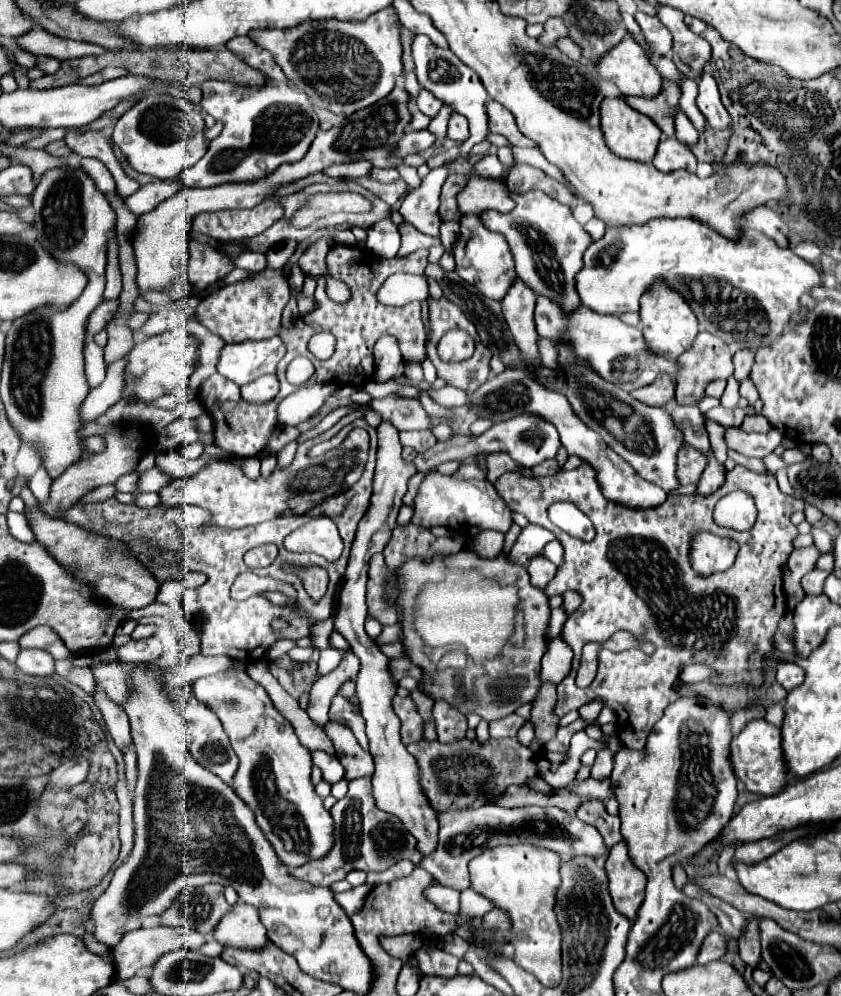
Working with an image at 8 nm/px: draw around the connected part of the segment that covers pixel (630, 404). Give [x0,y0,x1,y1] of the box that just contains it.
[559,347,683,491]

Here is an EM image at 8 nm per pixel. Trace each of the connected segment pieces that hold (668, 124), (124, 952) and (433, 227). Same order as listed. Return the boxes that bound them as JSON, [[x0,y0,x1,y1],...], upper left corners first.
[[621,79,681,137],[111,927,205,979],[401,163,449,237]]

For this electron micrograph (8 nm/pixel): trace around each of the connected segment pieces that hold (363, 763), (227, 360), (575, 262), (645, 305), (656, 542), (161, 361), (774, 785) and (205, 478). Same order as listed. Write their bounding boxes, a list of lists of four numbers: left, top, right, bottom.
[[327,723,373,781],[217,335,285,385],[479,191,589,307],[641,279,699,359],[495,463,805,751],[125,327,199,401],[731,719,789,797],[159,429,369,529]]

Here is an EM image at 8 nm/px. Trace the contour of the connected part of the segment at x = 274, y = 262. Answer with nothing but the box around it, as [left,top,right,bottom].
[267,241,297,269]

